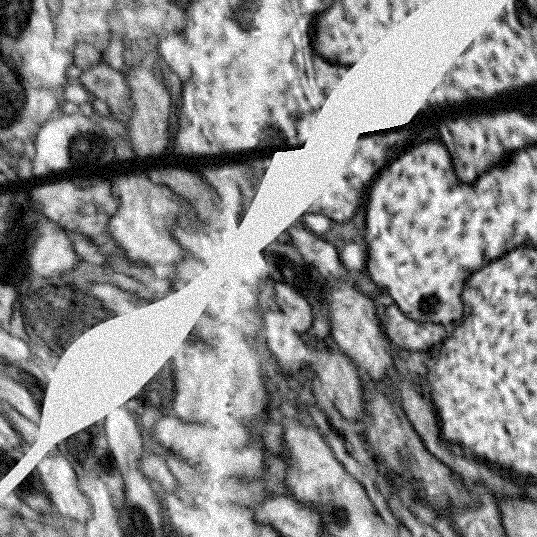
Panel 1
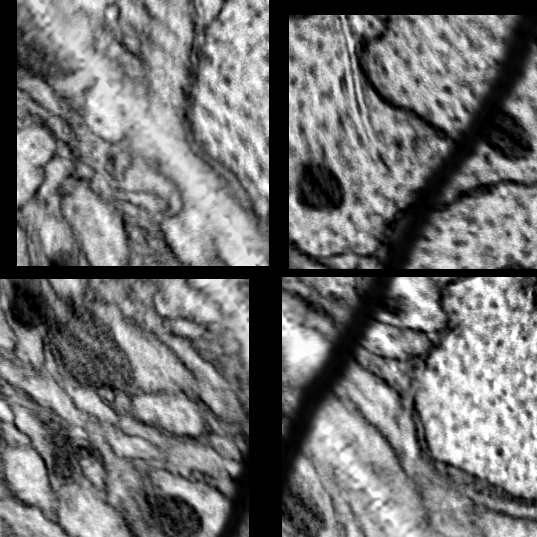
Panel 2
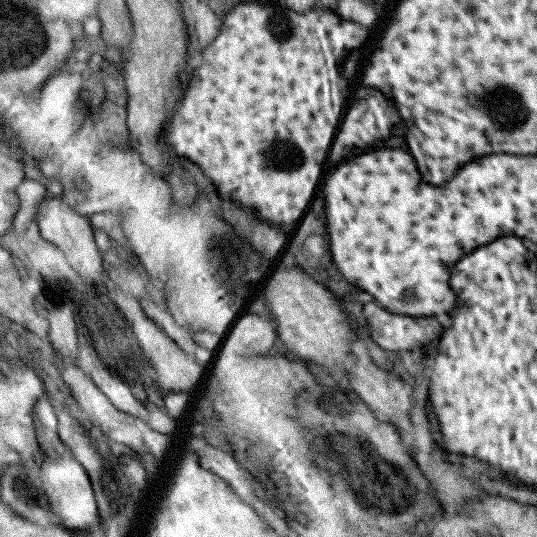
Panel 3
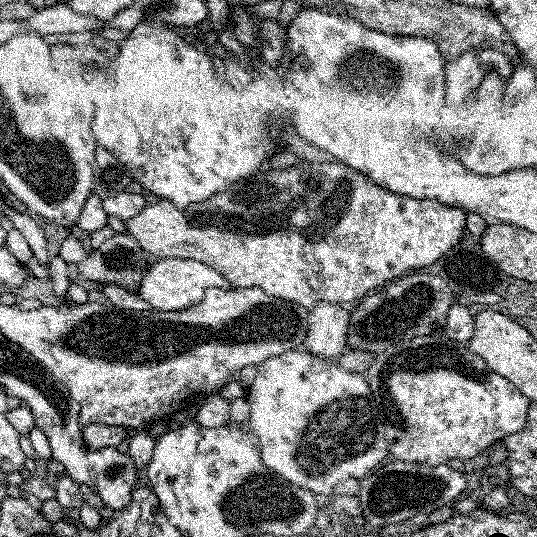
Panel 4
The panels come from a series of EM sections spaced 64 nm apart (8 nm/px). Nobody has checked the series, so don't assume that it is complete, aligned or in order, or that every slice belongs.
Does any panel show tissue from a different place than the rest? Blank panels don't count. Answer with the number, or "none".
4

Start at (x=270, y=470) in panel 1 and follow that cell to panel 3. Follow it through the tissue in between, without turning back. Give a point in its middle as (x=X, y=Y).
(x=215, y=436)

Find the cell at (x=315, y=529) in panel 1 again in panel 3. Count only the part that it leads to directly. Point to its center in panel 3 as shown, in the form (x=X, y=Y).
(x=218, y=462)

